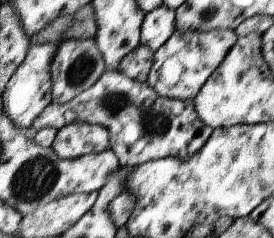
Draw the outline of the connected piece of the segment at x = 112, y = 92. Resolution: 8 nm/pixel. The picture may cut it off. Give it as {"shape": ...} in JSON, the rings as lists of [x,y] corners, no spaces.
{"shape":[[[106,69],[95,85],[70,103],[52,102],[31,127],[37,132],[45,127],[59,131],[77,122],[103,125],[109,131],[110,149],[118,155],[121,166],[126,167],[165,157],[189,159],[207,143],[214,130],[200,121],[193,100],[161,97],[148,82],[130,79],[115,69]]]}

